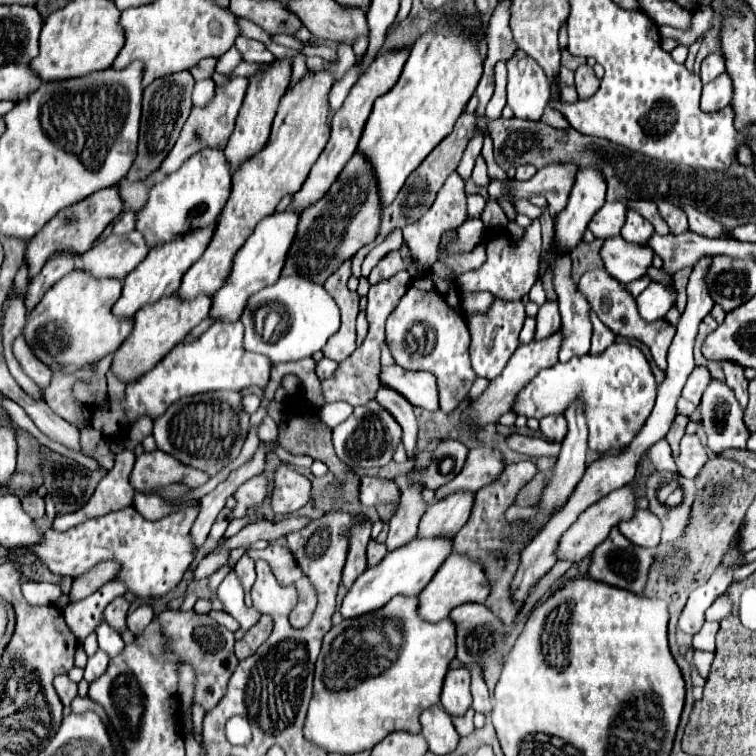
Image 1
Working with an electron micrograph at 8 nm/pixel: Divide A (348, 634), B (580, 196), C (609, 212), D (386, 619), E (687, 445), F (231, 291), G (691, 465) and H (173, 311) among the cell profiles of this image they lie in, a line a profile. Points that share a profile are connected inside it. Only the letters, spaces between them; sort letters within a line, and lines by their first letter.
A D
B
C
E G
F
H

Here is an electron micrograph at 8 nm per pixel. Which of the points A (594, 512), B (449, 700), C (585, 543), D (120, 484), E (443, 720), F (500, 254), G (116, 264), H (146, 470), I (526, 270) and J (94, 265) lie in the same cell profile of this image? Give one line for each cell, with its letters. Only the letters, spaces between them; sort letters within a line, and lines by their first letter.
A C
B
D
E
F I
G J
H

